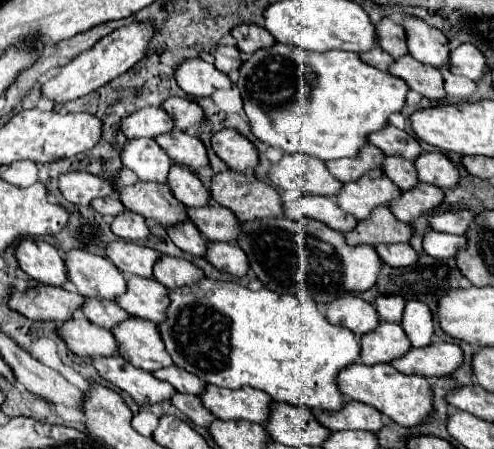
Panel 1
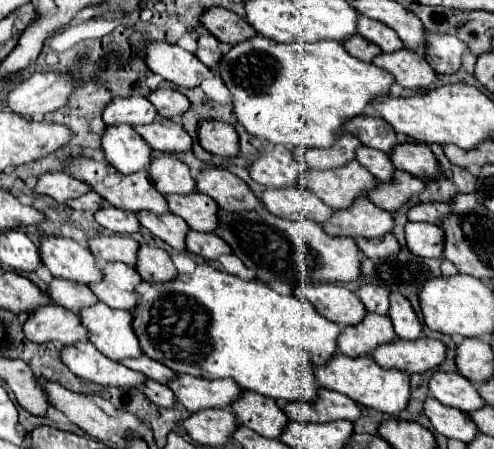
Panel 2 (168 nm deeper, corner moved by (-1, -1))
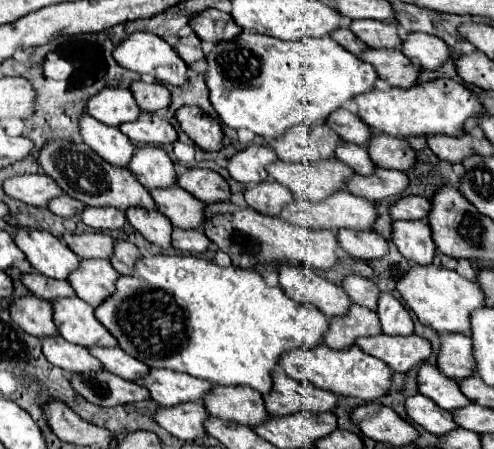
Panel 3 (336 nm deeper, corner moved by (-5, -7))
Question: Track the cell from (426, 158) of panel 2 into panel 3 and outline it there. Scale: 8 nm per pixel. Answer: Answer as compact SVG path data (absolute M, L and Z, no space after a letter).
M374 134L368 144L368 154L376 166L394 168L394 170L410 170L416 164L414 148L400 138Z

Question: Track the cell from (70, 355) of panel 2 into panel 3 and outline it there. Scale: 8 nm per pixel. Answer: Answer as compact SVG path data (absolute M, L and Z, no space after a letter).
M52 336L42 340L44 356L58 368L70 374L90 374L90 372L104 372L106 368L94 358L88 348L80 348L76 344L68 344L62 336Z

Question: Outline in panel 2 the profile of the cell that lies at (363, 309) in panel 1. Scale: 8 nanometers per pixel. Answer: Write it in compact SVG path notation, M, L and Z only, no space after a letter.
M304 282L298 288L294 288L294 294L306 302L312 302L312 306L328 320L340 324L340 326L354 326L358 324L364 314L366 308L360 302L360 298L350 292L344 286L336 286L336 284L312 284L312 282Z

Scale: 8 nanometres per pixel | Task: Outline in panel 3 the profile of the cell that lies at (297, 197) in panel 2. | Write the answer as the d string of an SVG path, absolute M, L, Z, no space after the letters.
M268 180L260 186L252 186L250 190L246 190L244 196L246 202L264 216L280 216L284 206L294 202L294 194L274 180Z

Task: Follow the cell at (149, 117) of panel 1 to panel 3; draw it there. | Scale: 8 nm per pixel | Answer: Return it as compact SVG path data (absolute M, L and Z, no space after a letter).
M104 88L88 100L88 112L108 126L120 126L140 118L142 110L128 88Z

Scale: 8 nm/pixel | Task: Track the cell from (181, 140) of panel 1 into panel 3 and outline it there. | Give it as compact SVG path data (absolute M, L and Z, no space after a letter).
M140 114L140 120L122 124L120 130L134 142L134 144L150 144L150 146L160 146L160 144L174 144L178 140L178 132L174 126L166 120L162 120L156 114Z

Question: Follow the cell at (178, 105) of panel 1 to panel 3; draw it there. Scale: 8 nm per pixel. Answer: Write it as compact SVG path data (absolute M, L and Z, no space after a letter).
M144 80L132 84L132 96L136 96L136 102L140 104L140 108L150 114L168 108L172 100L166 86L156 82L144 82Z

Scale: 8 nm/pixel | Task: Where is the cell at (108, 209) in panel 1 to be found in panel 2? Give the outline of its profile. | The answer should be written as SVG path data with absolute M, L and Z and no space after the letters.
M92 190L88 194L80 196L80 198L74 198L74 200L66 202L66 206L74 208L74 210L92 210L92 212L96 212L98 208L102 208L102 204L104 204L104 200L98 194L94 194Z

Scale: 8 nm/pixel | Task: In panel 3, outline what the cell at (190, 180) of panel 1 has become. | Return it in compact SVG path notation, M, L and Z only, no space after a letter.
M144 146L134 152L134 158L128 166L138 180L148 188L172 188L178 184L178 174L170 156L158 146Z

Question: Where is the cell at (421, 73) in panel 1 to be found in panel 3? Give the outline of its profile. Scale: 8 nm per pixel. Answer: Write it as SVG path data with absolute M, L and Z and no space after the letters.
M380 48L366 50L360 54L360 60L372 64L382 80L386 80L392 88L412 88L418 82L420 70L398 50L398 48Z

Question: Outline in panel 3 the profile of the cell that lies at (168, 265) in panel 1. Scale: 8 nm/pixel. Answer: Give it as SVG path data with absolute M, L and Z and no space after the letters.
M116 242L116 252L110 258L110 262L120 274L128 274L130 276L134 272L134 264L140 258L142 258L142 254L132 242Z

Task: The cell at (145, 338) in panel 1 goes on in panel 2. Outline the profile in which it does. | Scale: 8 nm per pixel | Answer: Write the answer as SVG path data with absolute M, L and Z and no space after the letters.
M96 304L80 310L78 318L86 328L88 342L92 342L104 356L112 360L142 356L132 330L132 314L128 310L114 310L106 304Z

